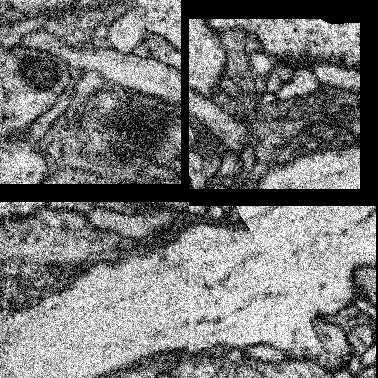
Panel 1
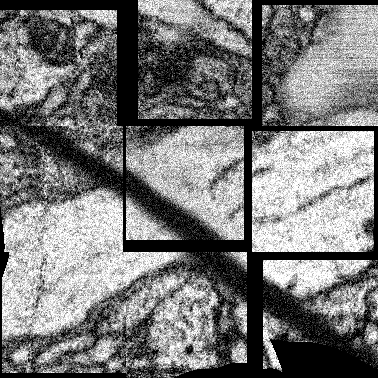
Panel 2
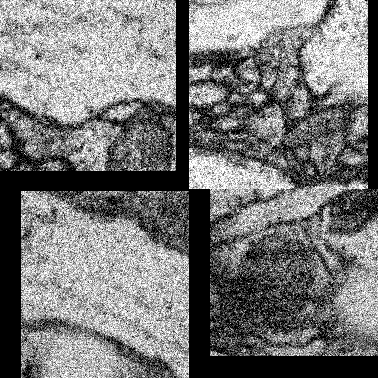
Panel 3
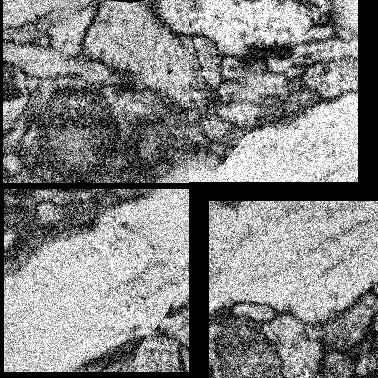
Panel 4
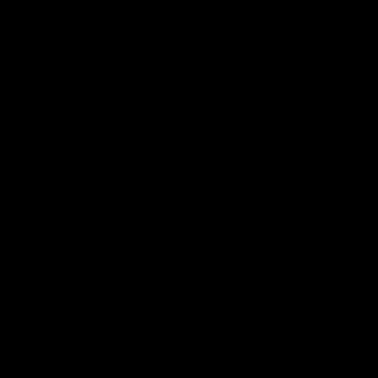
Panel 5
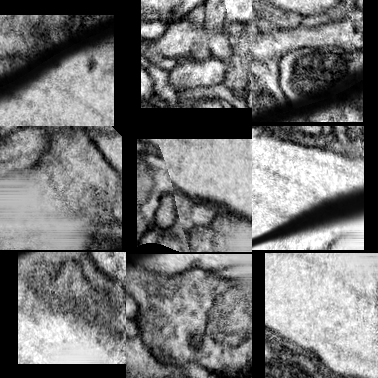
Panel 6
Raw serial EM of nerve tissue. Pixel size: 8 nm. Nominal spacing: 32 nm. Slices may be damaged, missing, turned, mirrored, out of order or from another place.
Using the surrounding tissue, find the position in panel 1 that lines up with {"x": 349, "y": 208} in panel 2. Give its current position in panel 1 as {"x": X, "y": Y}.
{"x": 339, "y": 256}

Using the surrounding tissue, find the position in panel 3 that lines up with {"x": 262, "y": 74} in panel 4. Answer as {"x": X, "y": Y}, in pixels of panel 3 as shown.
{"x": 219, "y": 80}

